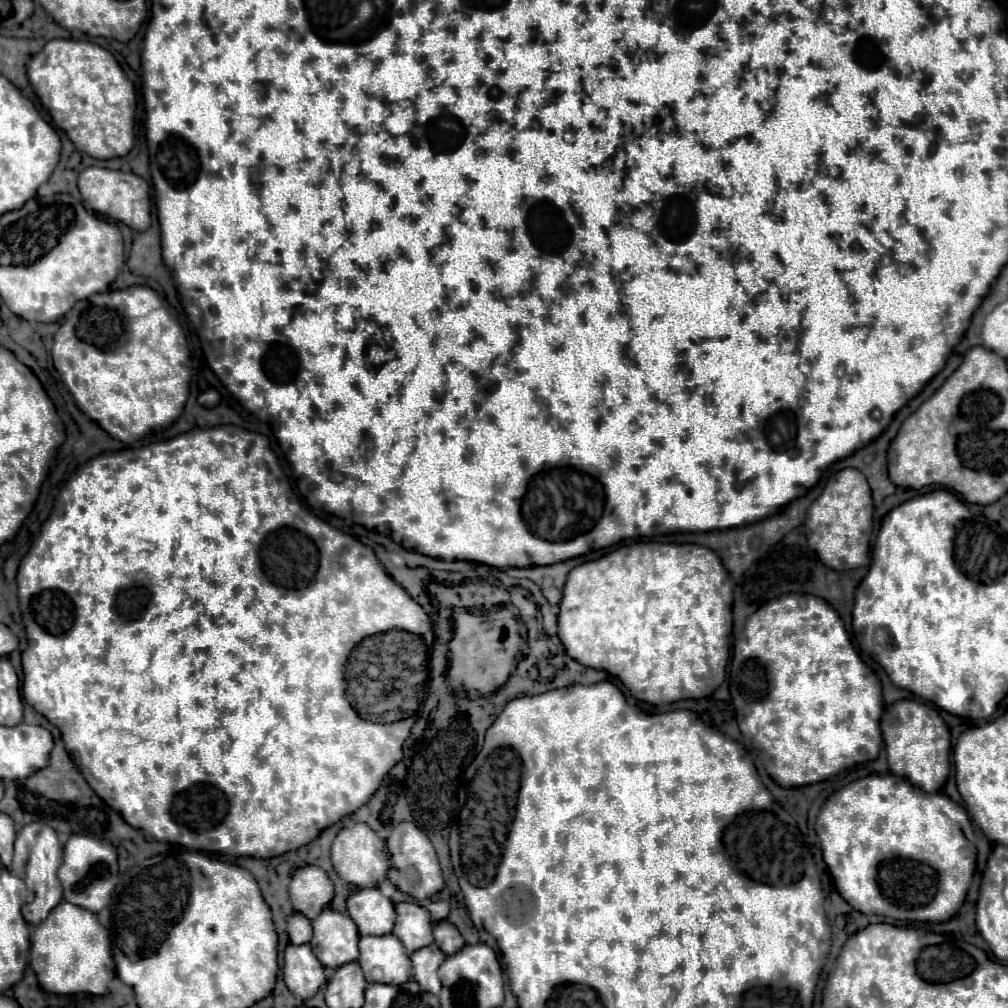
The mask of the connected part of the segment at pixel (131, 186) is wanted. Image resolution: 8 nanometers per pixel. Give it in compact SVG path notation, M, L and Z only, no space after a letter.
M89 166L79 174L79 190L81 190L85 206L95 210L97 214L109 216L109 218L113 218L117 222L123 222L129 228L139 230L139 232L147 230L151 226L149 184L143 178L139 178L137 174L99 168L99 166Z

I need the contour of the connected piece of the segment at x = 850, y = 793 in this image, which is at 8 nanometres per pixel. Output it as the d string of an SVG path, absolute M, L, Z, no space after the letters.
M871 774L835 792L821 808L815 832L839 894L863 914L945 922L961 908L976 870L975 833L967 812L947 795L923 792L895 774Z

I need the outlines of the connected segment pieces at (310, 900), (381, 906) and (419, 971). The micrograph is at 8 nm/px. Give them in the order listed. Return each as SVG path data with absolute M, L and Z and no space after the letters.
M303 866L293 874L289 896L293 908L313 920L333 900L333 882L323 868Z
M379 888L355 890L347 898L347 910L361 936L391 934L395 924L395 908L393 902L379 892Z
M435 946L421 948L411 954L411 964L413 964L413 980L423 988L423 992L439 994L441 990L441 980L439 980L439 966L443 964L445 954Z

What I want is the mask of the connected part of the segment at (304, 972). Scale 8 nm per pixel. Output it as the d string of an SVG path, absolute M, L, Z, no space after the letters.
M289 944L283 956L283 978L287 988L299 998L313 998L321 984L325 984L325 972L309 944Z

